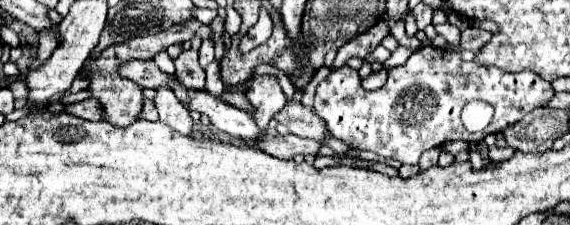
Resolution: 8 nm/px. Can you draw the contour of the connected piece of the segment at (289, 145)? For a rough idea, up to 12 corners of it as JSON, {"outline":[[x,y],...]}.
{"outline":[[265,134],[247,142],[267,154],[291,160],[295,154],[317,156],[321,142]]}

